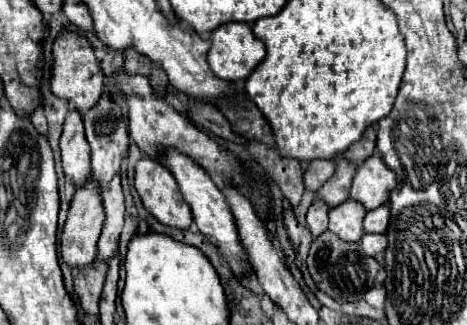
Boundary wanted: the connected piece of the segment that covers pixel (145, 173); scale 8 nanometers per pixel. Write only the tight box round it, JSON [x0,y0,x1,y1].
[135,157,193,229]

